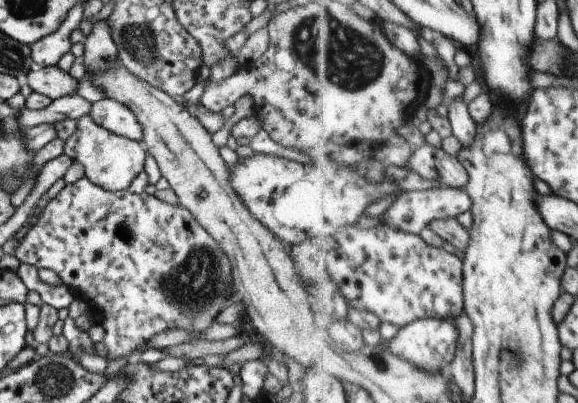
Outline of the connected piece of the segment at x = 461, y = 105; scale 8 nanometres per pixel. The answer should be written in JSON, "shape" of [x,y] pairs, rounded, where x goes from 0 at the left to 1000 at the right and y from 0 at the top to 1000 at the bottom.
{"shape":[[[799,238],[780,248],[779,303],[785,325],[785,337],[799,355],[799,365],[815,365],[829,335],[829,308],[818,295],[813,278],[815,258],[808,258]]]}

